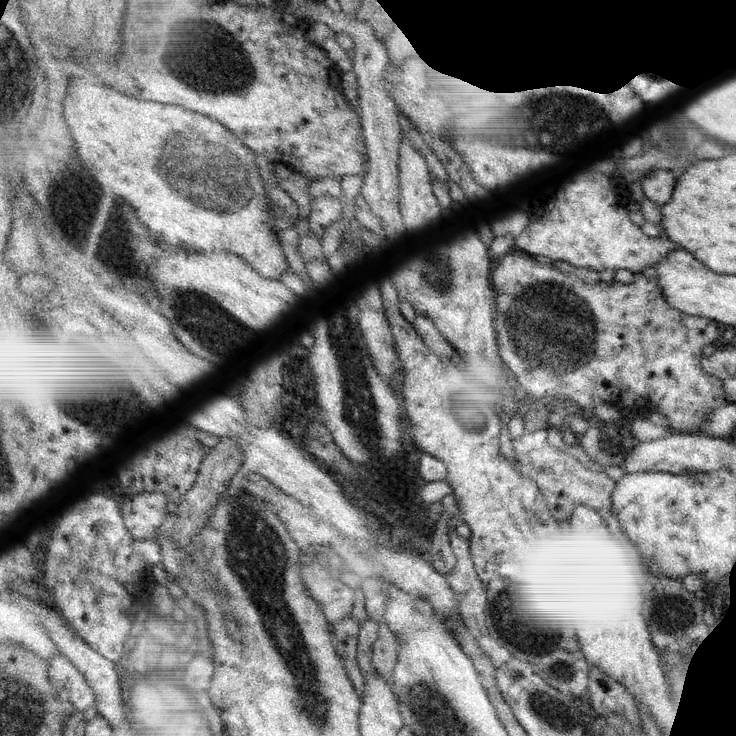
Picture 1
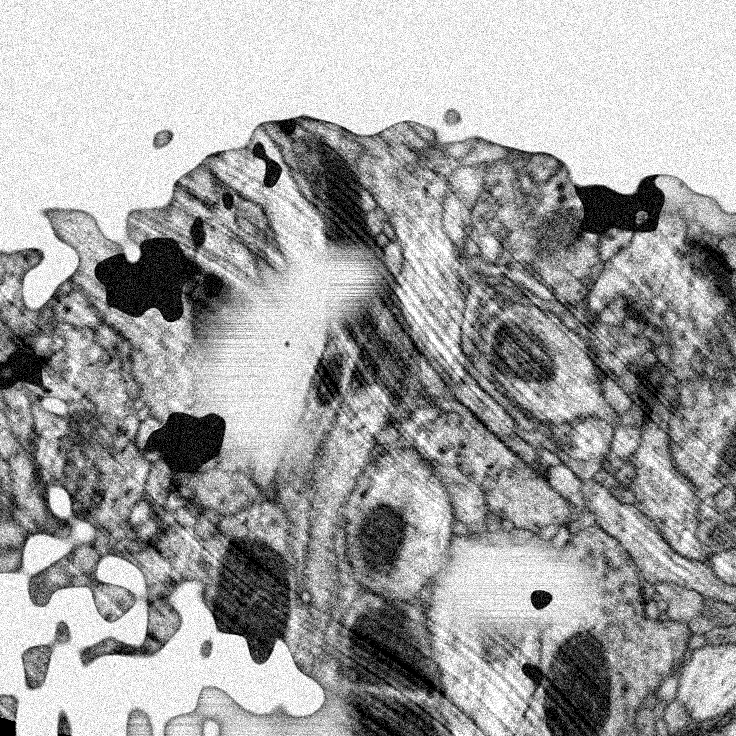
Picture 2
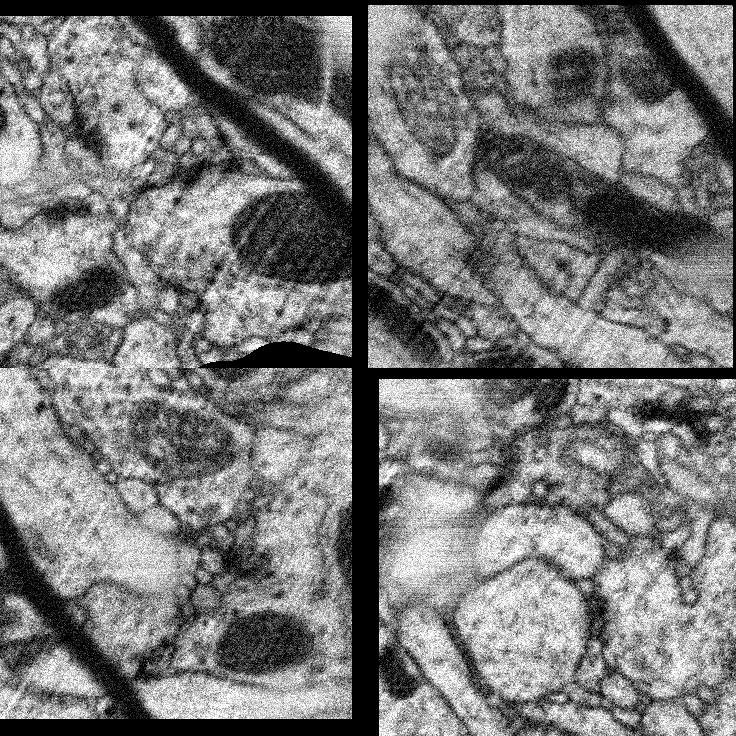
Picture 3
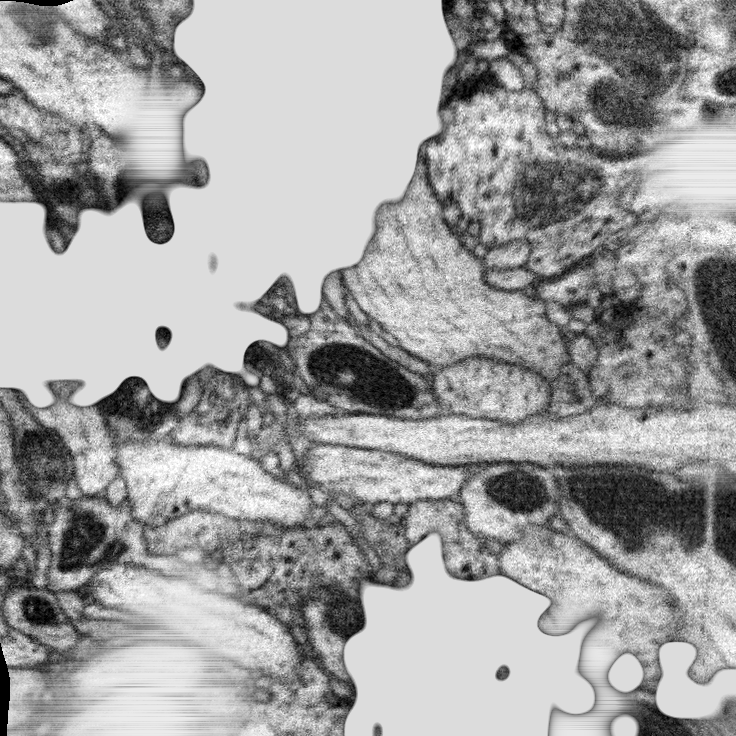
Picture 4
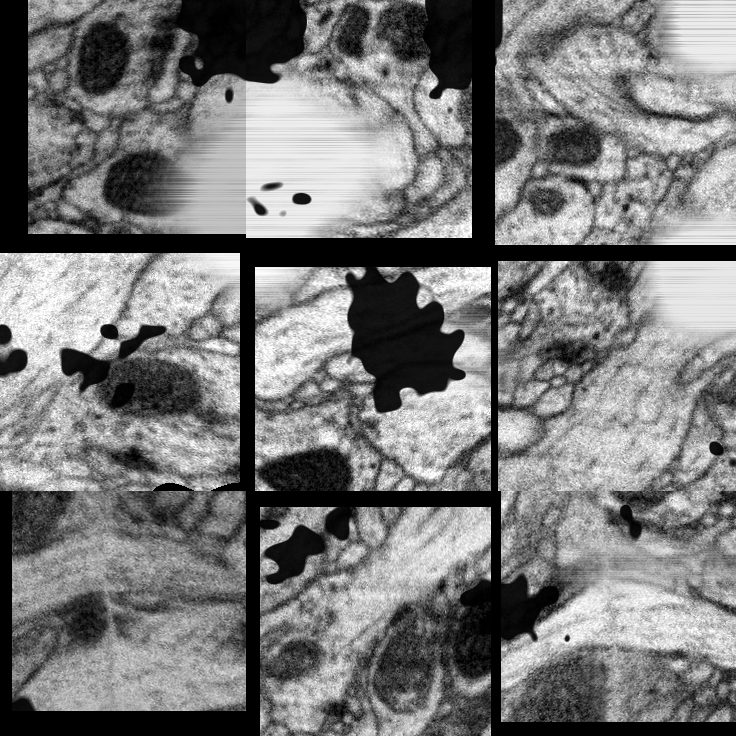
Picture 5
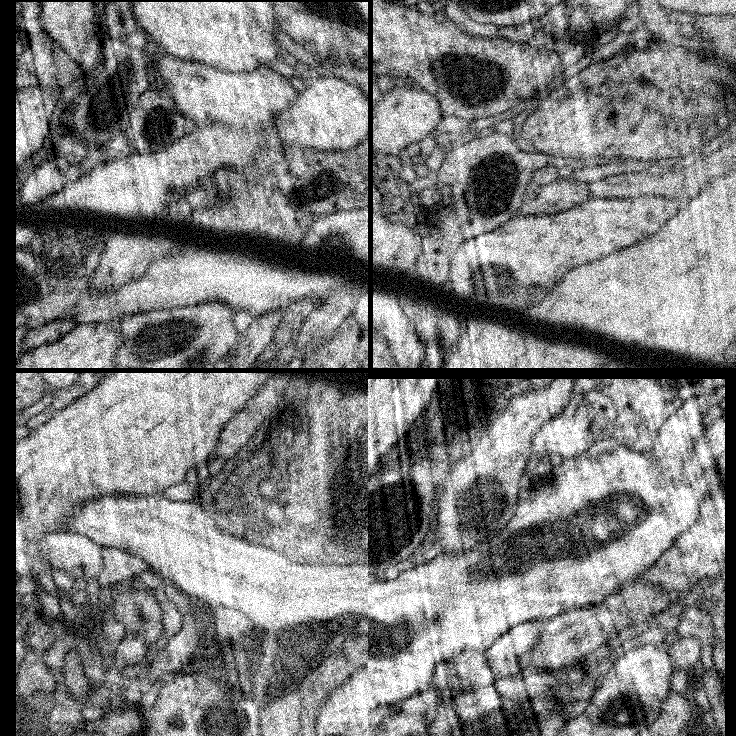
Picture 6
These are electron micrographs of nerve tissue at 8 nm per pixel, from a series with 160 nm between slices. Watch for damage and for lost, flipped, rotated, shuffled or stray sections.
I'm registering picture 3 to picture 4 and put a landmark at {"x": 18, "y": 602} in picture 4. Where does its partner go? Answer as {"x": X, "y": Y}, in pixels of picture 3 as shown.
{"x": 439, "y": 454}

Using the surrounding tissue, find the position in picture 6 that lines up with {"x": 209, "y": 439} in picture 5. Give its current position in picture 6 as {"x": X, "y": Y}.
{"x": 635, "y": 73}

